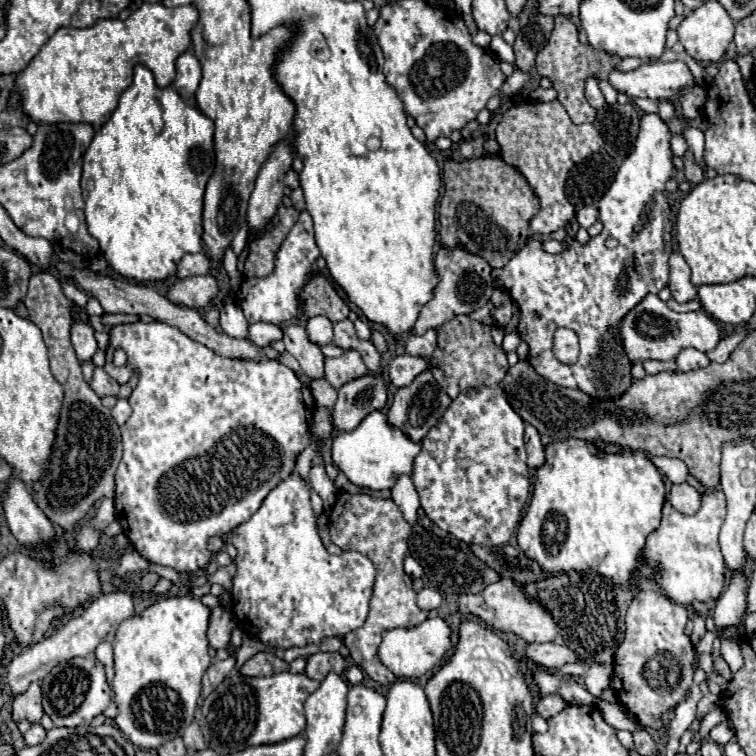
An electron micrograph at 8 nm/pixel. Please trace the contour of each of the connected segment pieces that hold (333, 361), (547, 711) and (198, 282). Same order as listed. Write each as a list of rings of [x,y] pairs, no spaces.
[[[350,350],[338,358],[326,358],[326,380],[334,388],[340,388],[346,382],[356,380],[366,374],[368,374],[368,368],[364,366],[364,362],[356,350]]]
[[[546,696],[546,698],[536,698],[534,700],[536,704],[536,712],[542,716],[542,718],[552,718],[556,716],[560,710],[566,708],[566,702],[558,696]]]
[[[188,276],[182,280],[176,280],[168,292],[166,298],[174,304],[184,304],[188,308],[202,308],[206,306],[218,292],[216,280],[212,276]]]

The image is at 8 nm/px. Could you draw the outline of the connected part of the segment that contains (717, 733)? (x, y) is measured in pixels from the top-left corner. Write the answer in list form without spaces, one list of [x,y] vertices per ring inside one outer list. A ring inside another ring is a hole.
[[[724,718],[718,726],[714,726],[714,728],[710,730],[710,738],[712,738],[716,744],[720,744],[720,746],[724,746],[726,742],[730,742],[732,736],[734,736],[734,726],[732,726],[732,722],[730,722],[728,718]]]

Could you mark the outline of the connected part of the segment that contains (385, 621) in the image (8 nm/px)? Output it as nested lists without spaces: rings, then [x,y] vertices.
[[[338,494],[338,500],[330,514],[330,539],[343,551],[353,550],[372,560],[376,568],[376,582],[372,586],[370,612],[364,626],[348,632],[344,636],[344,646],[350,650],[350,658],[366,672],[374,682],[390,686],[396,676],[374,658],[374,650],[382,640],[382,630],[398,626],[416,626],[428,618],[428,612],[416,606],[416,592],[412,590],[412,578],[404,572],[404,558],[408,552],[408,536],[412,526],[404,520],[402,512],[392,498],[374,498],[368,494]]]

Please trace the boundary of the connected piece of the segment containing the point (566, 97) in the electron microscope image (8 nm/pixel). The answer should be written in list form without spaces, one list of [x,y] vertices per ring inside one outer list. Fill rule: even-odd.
[[[556,16],[556,26],[552,30],[548,44],[536,54],[536,70],[540,76],[546,76],[552,80],[552,86],[558,90],[558,102],[566,108],[572,122],[584,124],[584,122],[594,122],[594,118],[596,118],[596,110],[588,104],[588,100],[584,96],[586,78],[596,74],[600,80],[606,80],[608,72],[621,61],[621,58],[608,56],[608,52],[600,52],[600,50],[592,48],[590,44],[586,44],[586,46],[580,44],[574,22],[568,16]]]

